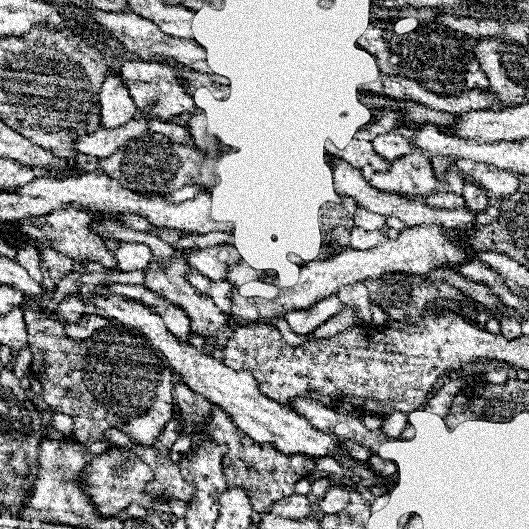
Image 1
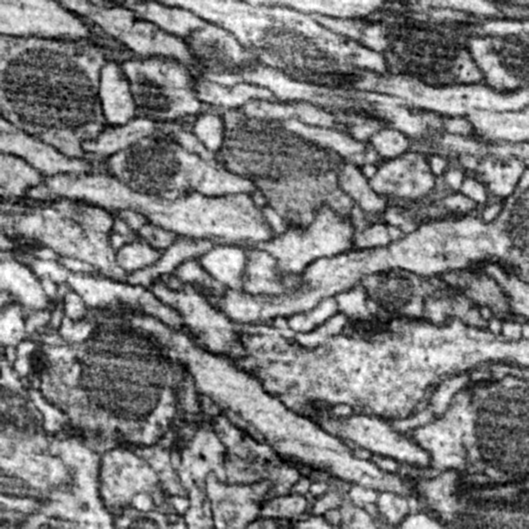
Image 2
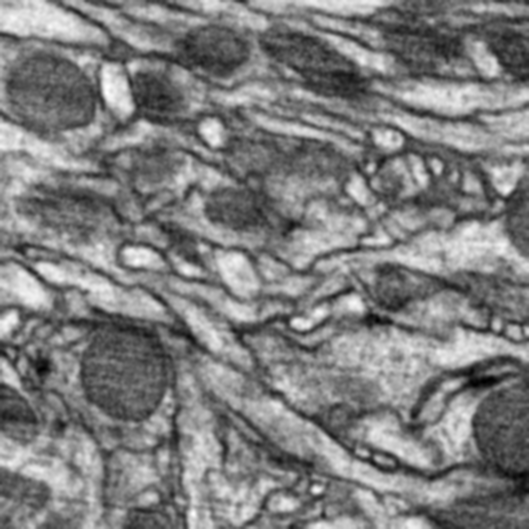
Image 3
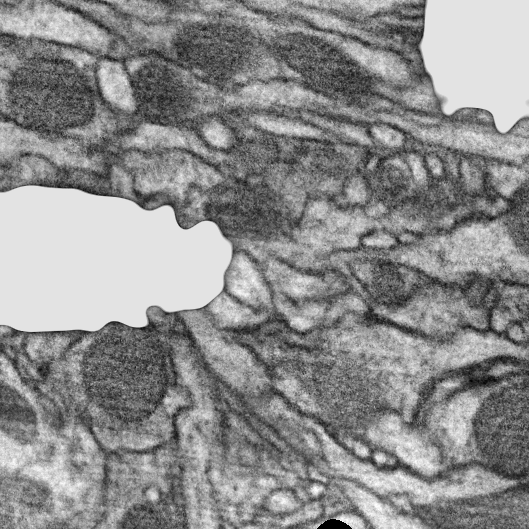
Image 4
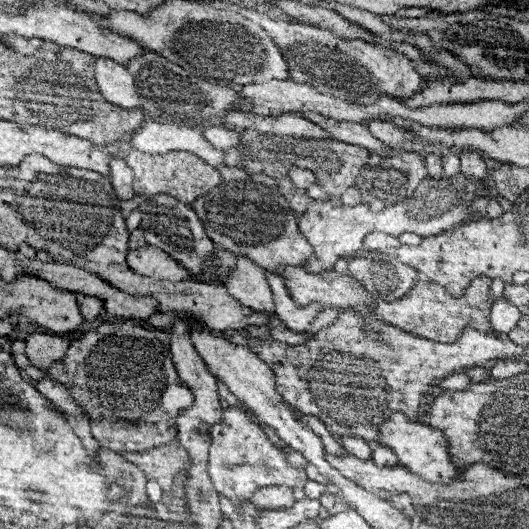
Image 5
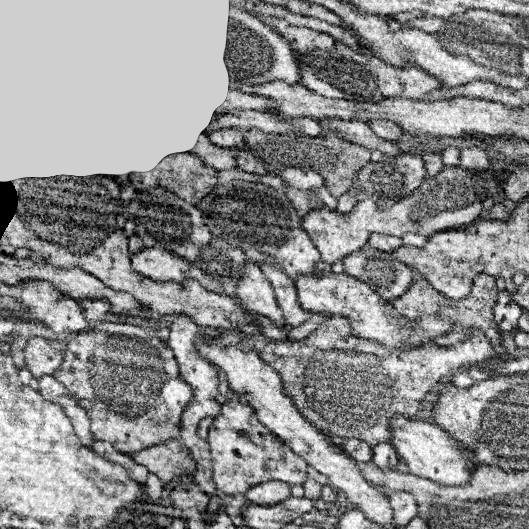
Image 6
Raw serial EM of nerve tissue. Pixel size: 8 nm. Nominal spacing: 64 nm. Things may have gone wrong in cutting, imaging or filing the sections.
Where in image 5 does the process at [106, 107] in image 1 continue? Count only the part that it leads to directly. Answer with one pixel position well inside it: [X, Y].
[117, 87]

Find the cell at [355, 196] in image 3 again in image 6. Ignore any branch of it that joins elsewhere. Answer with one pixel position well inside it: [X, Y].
[347, 202]

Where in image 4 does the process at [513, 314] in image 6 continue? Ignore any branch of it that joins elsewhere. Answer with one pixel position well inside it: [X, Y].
[500, 322]

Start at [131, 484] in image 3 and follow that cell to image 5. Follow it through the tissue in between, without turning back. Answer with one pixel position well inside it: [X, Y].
[162, 463]

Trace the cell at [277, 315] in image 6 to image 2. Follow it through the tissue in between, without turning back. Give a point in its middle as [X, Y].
[226, 265]

